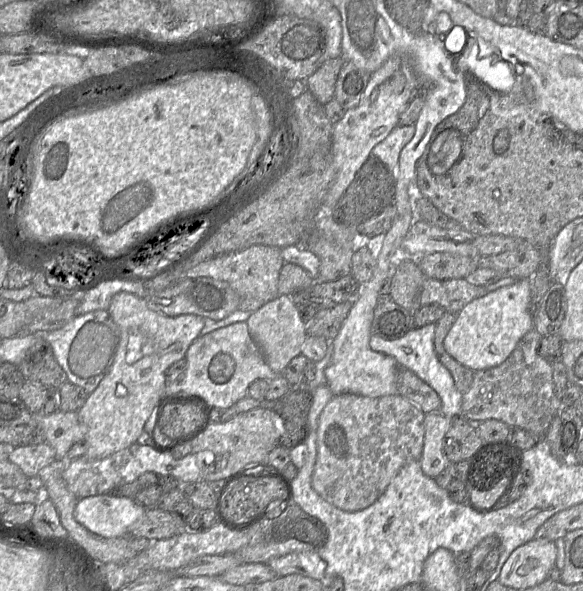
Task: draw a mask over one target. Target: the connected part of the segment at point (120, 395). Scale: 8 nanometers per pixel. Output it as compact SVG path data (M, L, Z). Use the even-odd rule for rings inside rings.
M127 292L113 296L108 312L120 329L117 352L108 373L77 411L80 422L86 425L85 456L90 460L108 457L137 443L160 396L165 393L166 370L185 357L204 326L201 316L162 315L149 309L144 298Z

